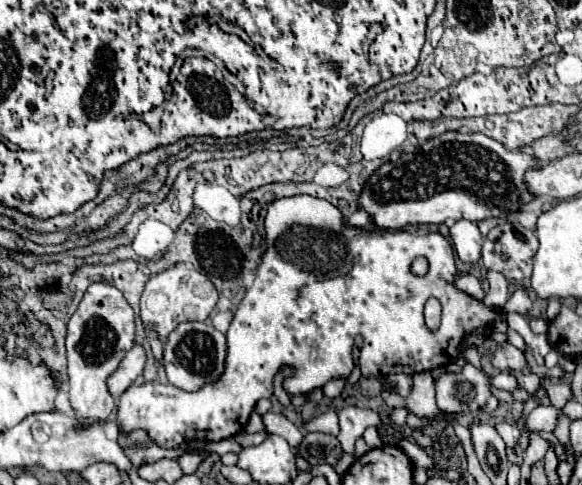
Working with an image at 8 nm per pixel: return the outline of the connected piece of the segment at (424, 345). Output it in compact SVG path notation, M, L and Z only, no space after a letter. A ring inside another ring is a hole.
M309 195L273 201L265 217L265 231L267 251L261 259L261 265L257 267L255 281L251 289L245 291L245 297L241 299L227 331L227 357L221 379L217 379L217 383L205 383L205 387L199 387L197 391L181 391L171 383L159 381L145 381L141 385L131 383L131 387L125 389L119 397L119 405L113 417L123 433L143 429L149 439L163 449L175 449L181 443L195 439L221 441L245 429L257 399L271 397L273 377L285 365L295 369L295 375L283 379L285 391L289 395L305 395L315 387L323 387L335 377L351 375L351 351L355 337L363 335L365 343L361 349L361 373L365 377L385 377L393 373L393 365L399 363L403 373L409 375L415 371L431 371L435 367L447 365L457 357L465 333L473 331L475 327L493 325L497 317L497 311L485 307L481 301L469 297L453 285L453 279L458 274L455 255L451 243L441 233L411 235L407 231L393 233L383 229L353 229L343 221L343 215L337 207L325 199ZM419 255L429 259L429 273L425 277L417 277L409 271L411 261ZM431 297L439 299L443 305L441 325L437 331L431 331L423 319L425 301Z

